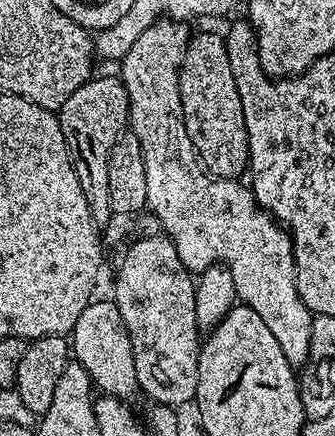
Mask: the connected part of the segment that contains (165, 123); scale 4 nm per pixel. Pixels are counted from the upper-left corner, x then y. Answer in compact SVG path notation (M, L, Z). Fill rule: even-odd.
M173 20L163 22L147 27L133 41L131 48L119 62L119 77L125 85L125 100L129 104L128 129L139 140L139 148L143 152L143 172L147 176L147 210L157 217L158 224L162 226L158 227L175 244L175 252L179 252L179 260L186 270L200 272L214 264L229 269L238 299L259 312L263 324L267 324L267 329L275 336L275 340L279 340L283 356L287 356L294 368L300 368L310 361L309 344L314 315L305 307L297 291L293 239L290 238L288 229L279 225L257 205L248 185L236 186L238 183L233 180L214 180L199 161L197 150L191 144L191 136L187 136L187 124L179 96L179 71L191 30L185 26L176 26L173 23L176 21Z

